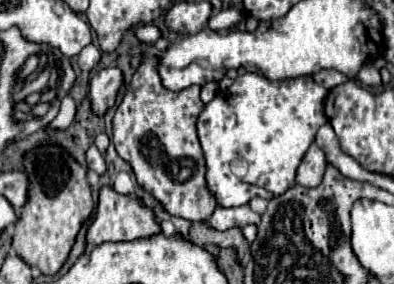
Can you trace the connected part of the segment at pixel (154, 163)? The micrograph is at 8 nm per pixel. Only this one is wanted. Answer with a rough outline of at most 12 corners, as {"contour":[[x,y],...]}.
{"contour":[[140,56],[116,152],[172,216],[208,220],[200,86],[164,88]]}

